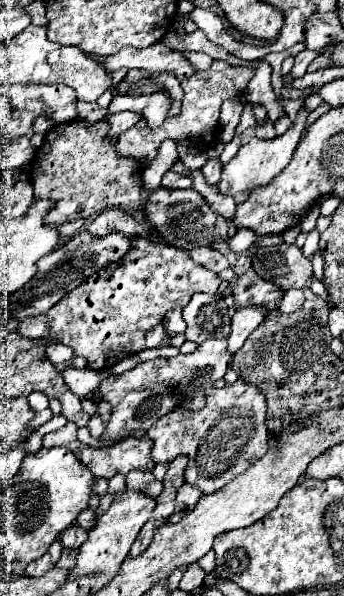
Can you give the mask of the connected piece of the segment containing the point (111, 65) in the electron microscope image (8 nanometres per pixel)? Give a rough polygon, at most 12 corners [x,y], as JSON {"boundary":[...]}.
{"boundary":[[164,42],[150,48],[124,46],[98,58],[106,72],[146,68],[180,80],[194,72],[180,52]]}

